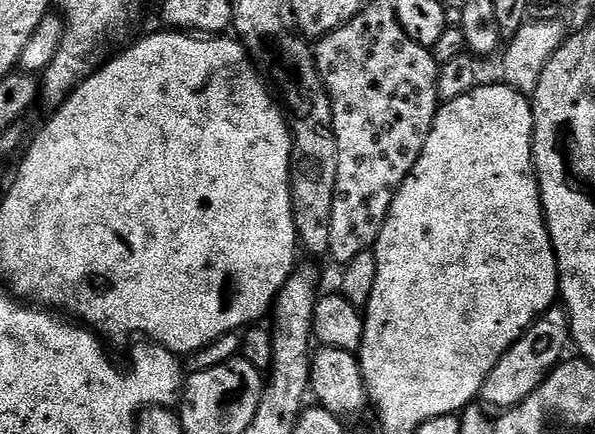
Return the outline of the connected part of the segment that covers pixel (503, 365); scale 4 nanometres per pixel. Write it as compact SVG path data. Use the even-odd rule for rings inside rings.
M562 306L550 307L547 312L538 319L535 324L522 335L517 342L497 361L497 365L485 377L481 399L488 408L510 409L521 405L528 399L538 387L545 382L548 375L564 362L571 341L571 322L566 310Z

